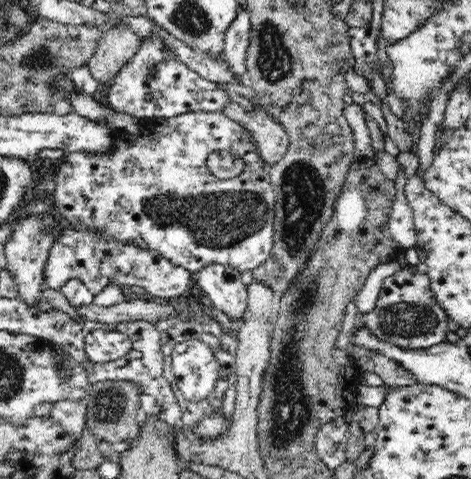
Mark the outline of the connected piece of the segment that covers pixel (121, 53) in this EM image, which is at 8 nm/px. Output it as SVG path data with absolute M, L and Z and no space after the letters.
M122 26L104 33L88 63L96 85L110 87L115 77L138 53L141 44L136 34Z

